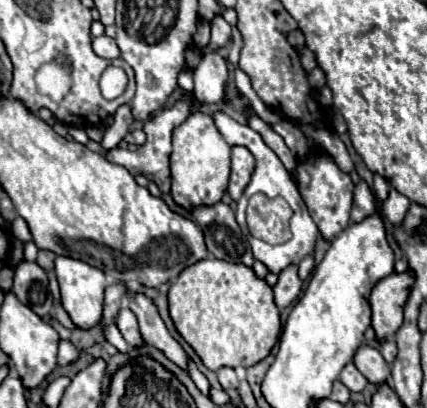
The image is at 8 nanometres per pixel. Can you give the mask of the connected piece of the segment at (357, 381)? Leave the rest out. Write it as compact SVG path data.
M349 362L343 370L341 370L341 382L349 388L349 390L353 390L353 392L361 392L365 386L367 386L367 378L355 368L355 364L353 362Z

